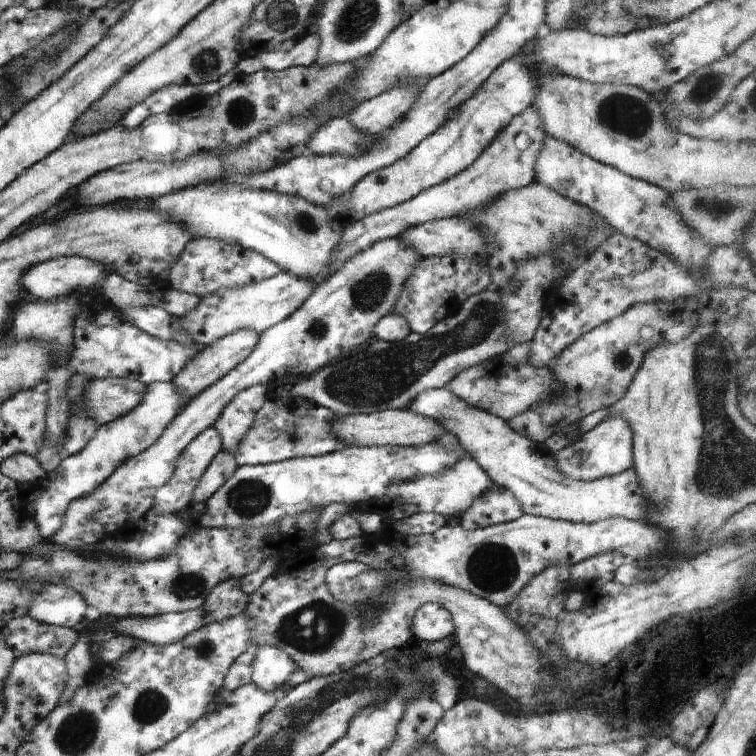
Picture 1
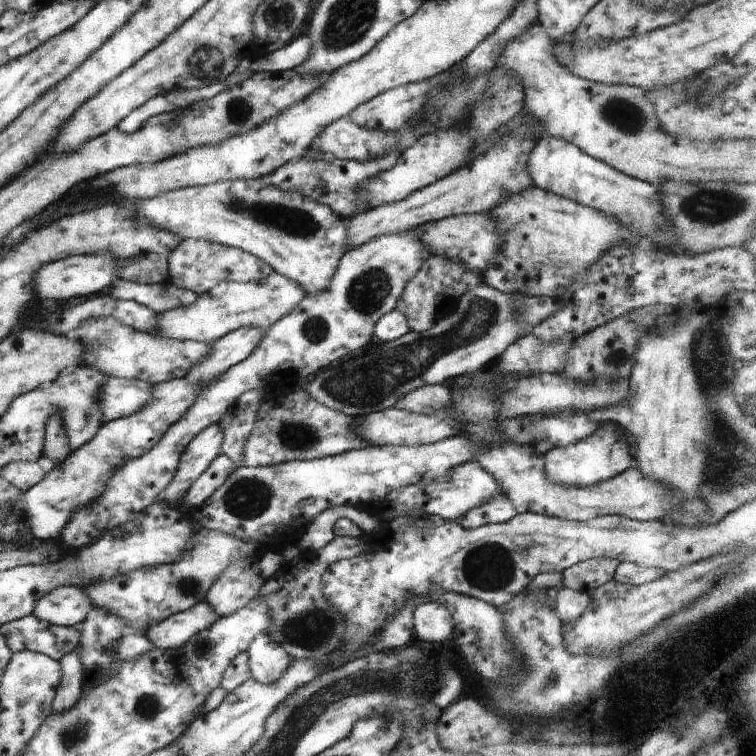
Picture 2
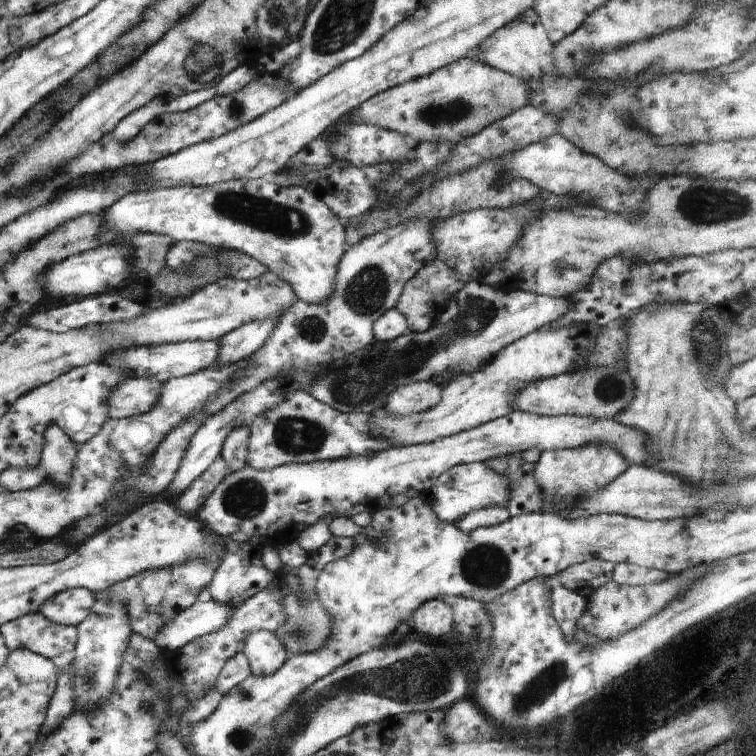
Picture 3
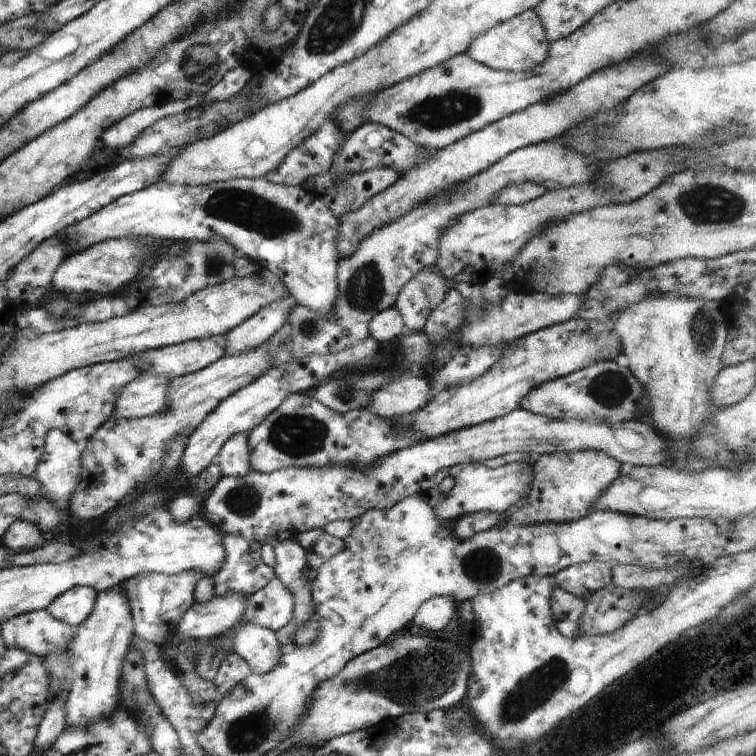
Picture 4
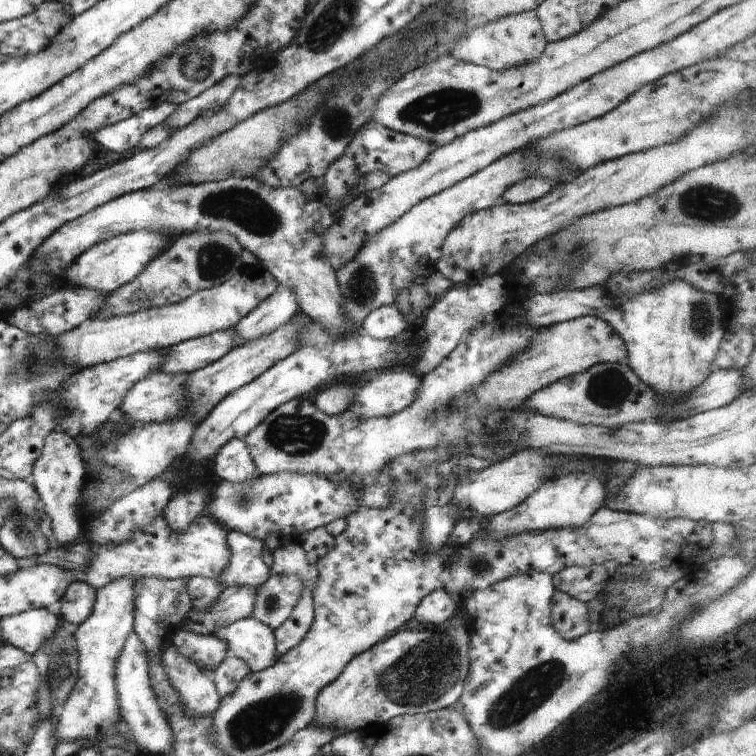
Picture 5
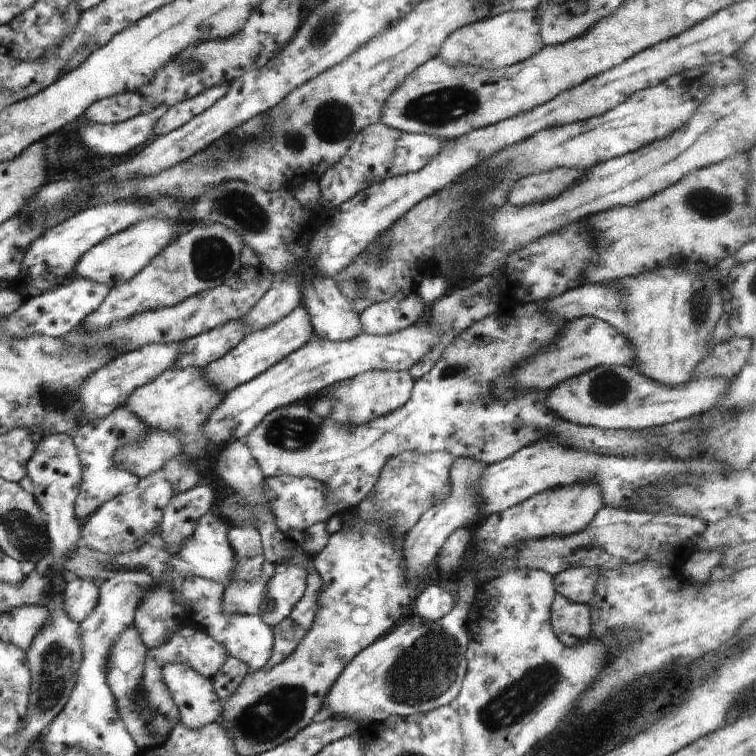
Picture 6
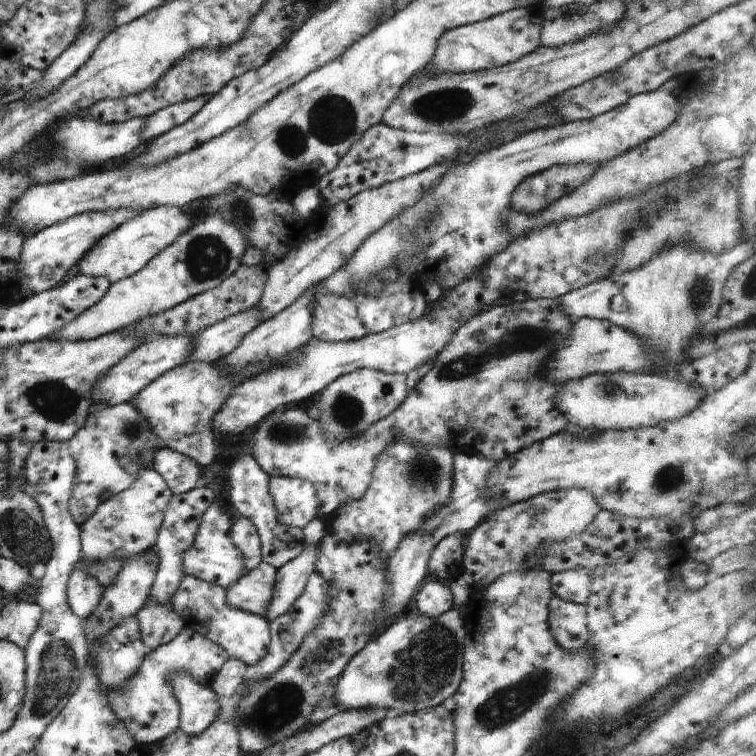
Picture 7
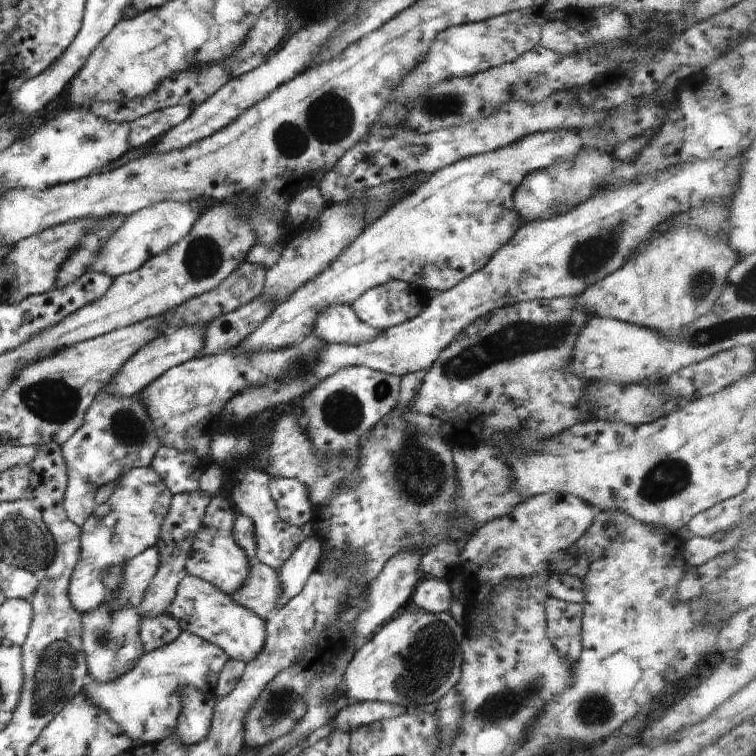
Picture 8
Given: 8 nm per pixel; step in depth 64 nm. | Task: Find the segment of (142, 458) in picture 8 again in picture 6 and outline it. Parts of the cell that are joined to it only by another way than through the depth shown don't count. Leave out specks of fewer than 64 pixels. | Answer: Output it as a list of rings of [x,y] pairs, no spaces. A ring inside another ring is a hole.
[[[122,406],[113,410],[107,417],[80,426],[72,434],[73,443],[83,470],[83,481],[81,482],[79,495],[75,500],[77,518],[86,518],[107,500],[137,485],[140,478],[132,472],[128,472],[128,470],[120,470],[113,465],[111,458],[120,447],[123,447],[126,443],[137,441],[147,430],[148,426],[143,421],[132,413],[128,407]]]

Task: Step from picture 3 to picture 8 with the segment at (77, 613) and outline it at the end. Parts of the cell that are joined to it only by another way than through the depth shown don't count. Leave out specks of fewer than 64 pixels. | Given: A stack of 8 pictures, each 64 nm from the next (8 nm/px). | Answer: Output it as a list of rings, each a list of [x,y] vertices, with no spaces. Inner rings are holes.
[[[134,467],[122,473],[120,485],[106,502],[97,505],[96,510],[81,526],[79,561],[69,582],[69,599],[72,606],[82,615],[96,611],[107,599],[108,590],[104,586],[103,572],[112,565],[125,565],[137,554],[154,546],[158,540],[162,523],[167,515],[173,494],[168,490],[158,473],[150,467]]]

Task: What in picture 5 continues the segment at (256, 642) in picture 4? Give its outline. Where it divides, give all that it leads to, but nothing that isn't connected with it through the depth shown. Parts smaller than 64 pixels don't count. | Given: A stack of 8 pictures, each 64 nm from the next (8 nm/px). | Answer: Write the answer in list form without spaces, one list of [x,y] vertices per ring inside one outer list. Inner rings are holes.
[[[254,617],[220,626],[214,636],[223,640],[228,650],[243,660],[251,671],[263,671],[277,661],[274,631]]]

